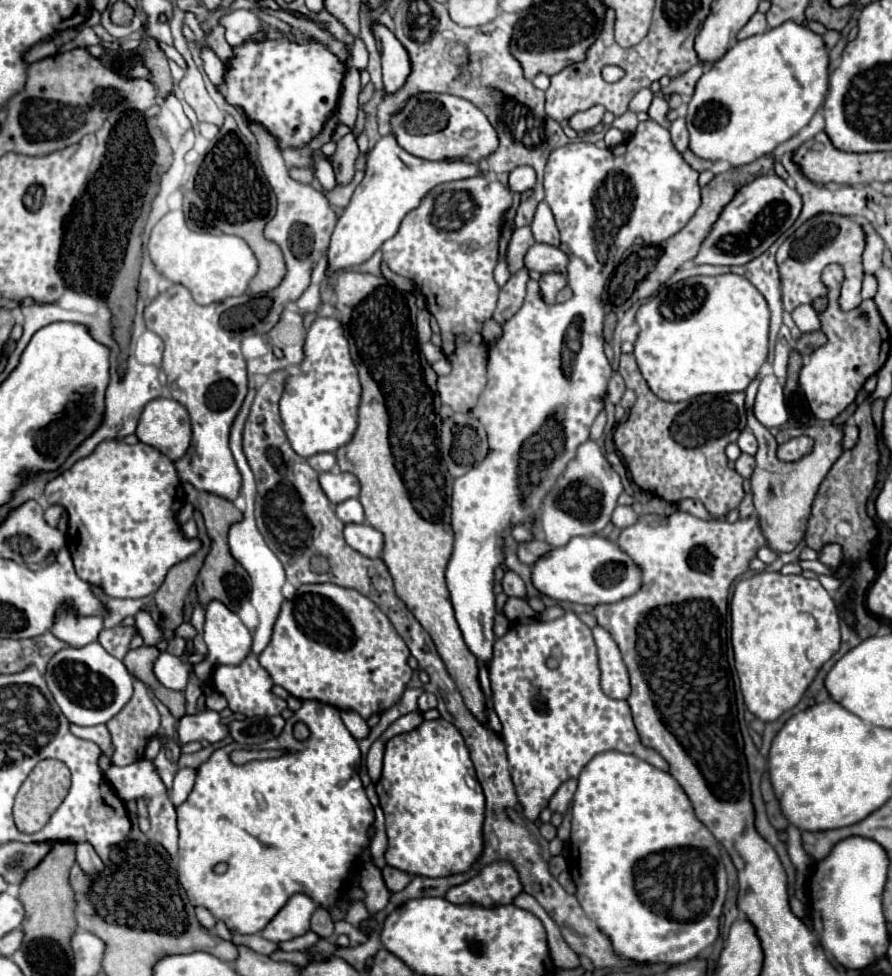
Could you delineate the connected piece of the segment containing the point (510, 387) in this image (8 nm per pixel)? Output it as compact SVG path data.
M647 119L647 121L641 121L637 125L637 129L631 133L629 137L629 143L621 143L613 149L599 149L595 147L593 143L569 143L565 147L559 147L555 149L549 159L547 159L547 165L545 165L545 201L549 203L553 215L555 215L555 221L557 221L557 227L561 231L561 249L569 255L569 287L573 289L573 297L565 303L555 303L555 305L545 305L541 301L541 297L537 297L537 283L535 281L529 281L527 285L527 297L525 297L525 303L523 307L503 325L503 337L489 347L489 365L487 365L487 387L485 391L481 393L479 397L479 403L477 407L473 409L473 417L477 417L477 421L481 421L481 425L485 427L487 431L487 439L489 439L489 455L479 463L475 465L471 471L467 471L465 475L457 477L455 483L453 483L453 501L451 501L451 507L453 507L453 513L451 513L451 525L453 525L453 533L455 533L455 545L453 545L453 555L451 555L451 561L447 565L447 573L445 573L445 579L447 579L447 589L451 593L451 603L453 603L453 609L455 609L455 617L457 617L457 623L461 627L461 633L463 633L463 639L467 643L467 647L471 649L471 653L483 661L483 663L489 663L491 659L491 653L493 653L493 643L495 643L495 635L493 635L493 617L497 613L495 609L495 593L493 593L493 585L495 585L495 569L499 565L503 565L505 561L505 553L503 553L503 547L505 547L505 539L511 535L511 529L517 525L517 523L535 523L537 521L537 515L541 511L541 505L543 505L543 499L549 495L549 491L555 487L557 483L557 477L565 471L567 463L575 457L577 453L577 447L581 443L585 443L589 439L589 427L591 423L595 421L595 417L599 415L599 411L603 409L603 395L607 391L607 381L611 377L611 365L603 353L603 317L605 317L605 311L603 311L603 303L601 303L601 293L605 289L605 283L609 279L609 275L615 271L615 267L619 265L619 261L622 261L625 249L629 249L633 245L633 241L637 238L642 238L646 245L659 245L661 241L669 239L671 235L679 233L687 221L691 219L691 215L697 211L699 203L701 203L701 193L699 193L699 183L697 183L697 177L699 173L689 165L685 163L683 155L675 149L673 141L671 141L671 133L669 129L661 127L659 123L655 123L653 119Z

